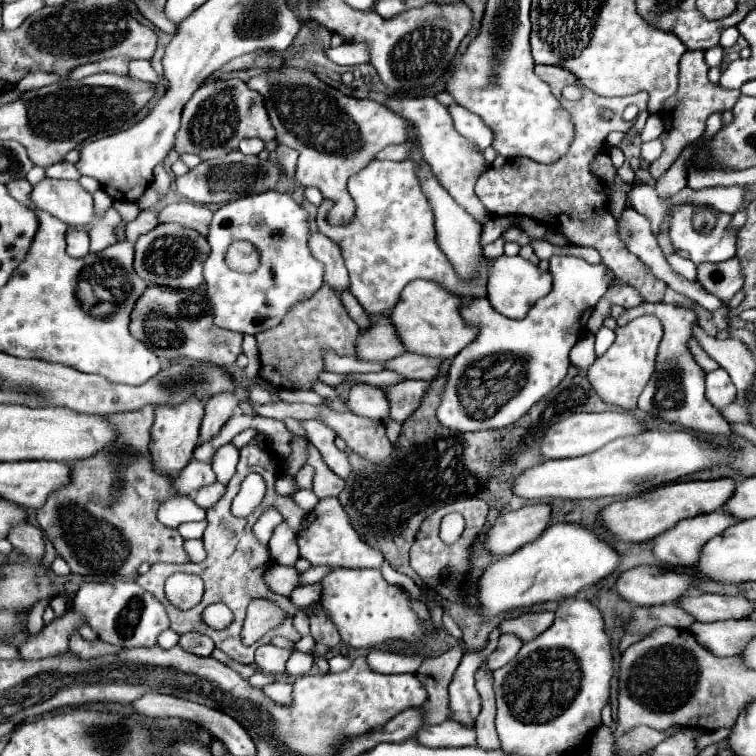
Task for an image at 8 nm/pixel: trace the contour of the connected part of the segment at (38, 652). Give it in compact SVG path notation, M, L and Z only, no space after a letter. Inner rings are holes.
M66 612L64 616L54 618L42 628L40 634L26 636L22 642L18 642L20 656L24 660L38 660L68 652L68 636L76 632L78 624L84 624L78 612Z

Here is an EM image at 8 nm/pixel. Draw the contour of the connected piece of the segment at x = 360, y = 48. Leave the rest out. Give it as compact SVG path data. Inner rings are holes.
M342 44L338 48L324 50L324 56L340 66L358 66L358 64L370 62L366 44Z

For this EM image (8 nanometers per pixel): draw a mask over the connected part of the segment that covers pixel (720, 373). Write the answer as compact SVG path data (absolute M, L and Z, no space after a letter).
M718 368L706 374L706 398L712 400L718 410L736 400L736 386L732 384L728 372Z

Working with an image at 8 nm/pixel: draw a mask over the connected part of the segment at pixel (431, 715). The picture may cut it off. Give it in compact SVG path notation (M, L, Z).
M462 640L444 652L438 658L428 658L416 672L428 690L428 700L422 706L426 710L428 724L442 724L452 718L452 710L448 708L448 684L452 682L452 674L460 664L464 654Z

